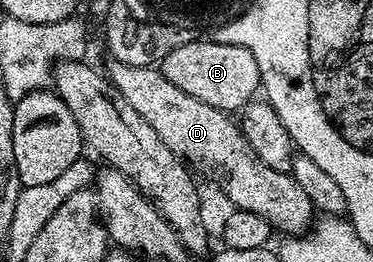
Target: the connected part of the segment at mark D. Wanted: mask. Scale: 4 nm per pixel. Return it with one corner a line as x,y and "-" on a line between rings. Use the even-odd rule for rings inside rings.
111,61
109,65
108,77
124,96
124,100
128,100
128,104
132,104
132,108
136,108
136,112
140,112
140,116
144,116
144,120
148,120
152,128
156,128
160,140
164,140
164,144
168,144
168,148
172,148
172,152
176,152
178,158
193,167
199,175
202,173
204,177
218,182
219,188
226,193
227,200
231,202
231,207
260,216
275,231
283,230
283,235
286,236
301,236
311,229
316,211
304,188
296,184
293,174
264,164
264,160
256,156
256,152
242,134
241,125
235,119
233,122
230,119
233,117
227,111
212,108
196,100
196,96
188,96
188,92
180,92
180,88
176,88
176,84
172,84
172,80
165,78
161,69
154,66
129,66
116,61

